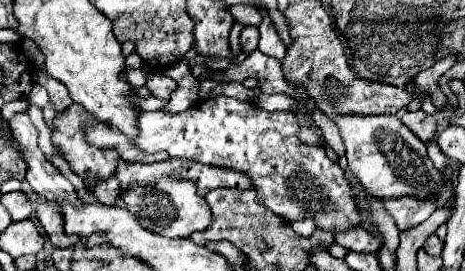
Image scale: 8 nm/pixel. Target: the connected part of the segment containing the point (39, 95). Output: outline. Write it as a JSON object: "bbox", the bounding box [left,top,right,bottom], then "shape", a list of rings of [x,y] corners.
{"bbox":[27,85,49,107],"shape":[[[33,85],[33,89],[31,89],[31,95],[29,95],[29,99],[27,99],[31,105],[37,105],[37,107],[45,107],[45,105],[49,105],[49,95],[47,95],[47,89],[45,87],[41,87],[41,85]]]}

